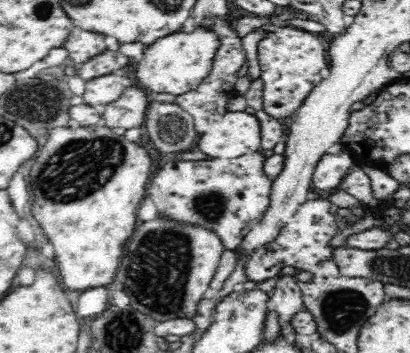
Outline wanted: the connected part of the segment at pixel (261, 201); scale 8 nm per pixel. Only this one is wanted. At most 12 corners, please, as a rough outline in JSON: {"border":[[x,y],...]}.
{"border":[[259,151],[175,160],[147,195],[163,220],[240,247],[269,204]]}

